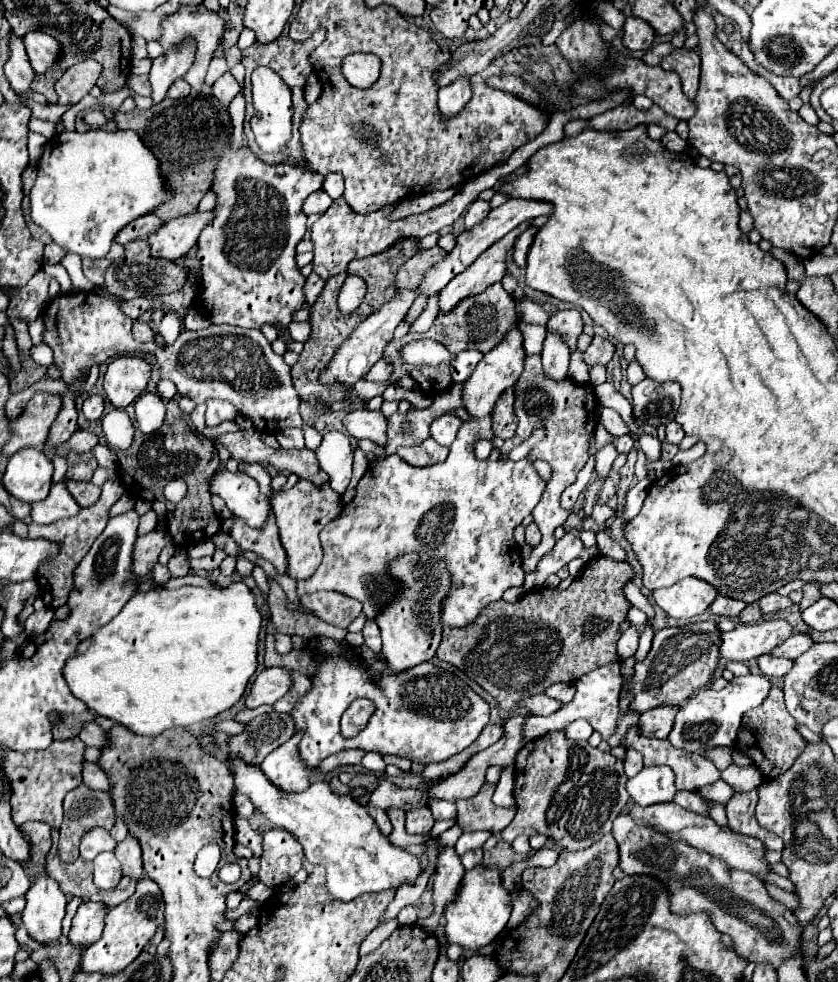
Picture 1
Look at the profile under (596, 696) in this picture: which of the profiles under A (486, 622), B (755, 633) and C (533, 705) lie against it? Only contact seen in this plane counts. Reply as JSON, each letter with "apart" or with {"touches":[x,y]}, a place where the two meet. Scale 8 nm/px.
{"A":{"touches":[596,668]},"B":"apart","C":{"touches":[545,715]}}

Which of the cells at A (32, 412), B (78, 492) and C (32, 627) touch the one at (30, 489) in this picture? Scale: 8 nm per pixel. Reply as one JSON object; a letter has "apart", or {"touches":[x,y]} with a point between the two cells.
{"A":{"touches":[24,448]},"B":"apart","C":"apart"}

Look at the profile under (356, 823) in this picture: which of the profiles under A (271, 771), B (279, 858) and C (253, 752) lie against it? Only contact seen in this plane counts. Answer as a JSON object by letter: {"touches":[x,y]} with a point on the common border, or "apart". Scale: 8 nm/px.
{"A":{"touches":[276,785]},"B":{"touches":[295,836]},"C":{"touches":[244,761]}}

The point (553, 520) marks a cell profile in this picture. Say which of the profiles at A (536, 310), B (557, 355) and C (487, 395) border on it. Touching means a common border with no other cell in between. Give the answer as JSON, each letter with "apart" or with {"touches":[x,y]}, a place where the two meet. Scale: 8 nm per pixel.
{"A":"apart","B":{"touches":[546,374]},"C":{"touches":[540,498]}}

